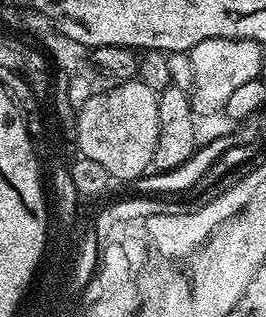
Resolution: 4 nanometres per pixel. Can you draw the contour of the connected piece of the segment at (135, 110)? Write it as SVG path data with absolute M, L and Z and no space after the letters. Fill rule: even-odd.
M123 80L108 91L90 96L77 112L76 142L81 156L102 165L111 178L133 182L142 177L153 164L156 139L159 137L158 95L142 80Z

